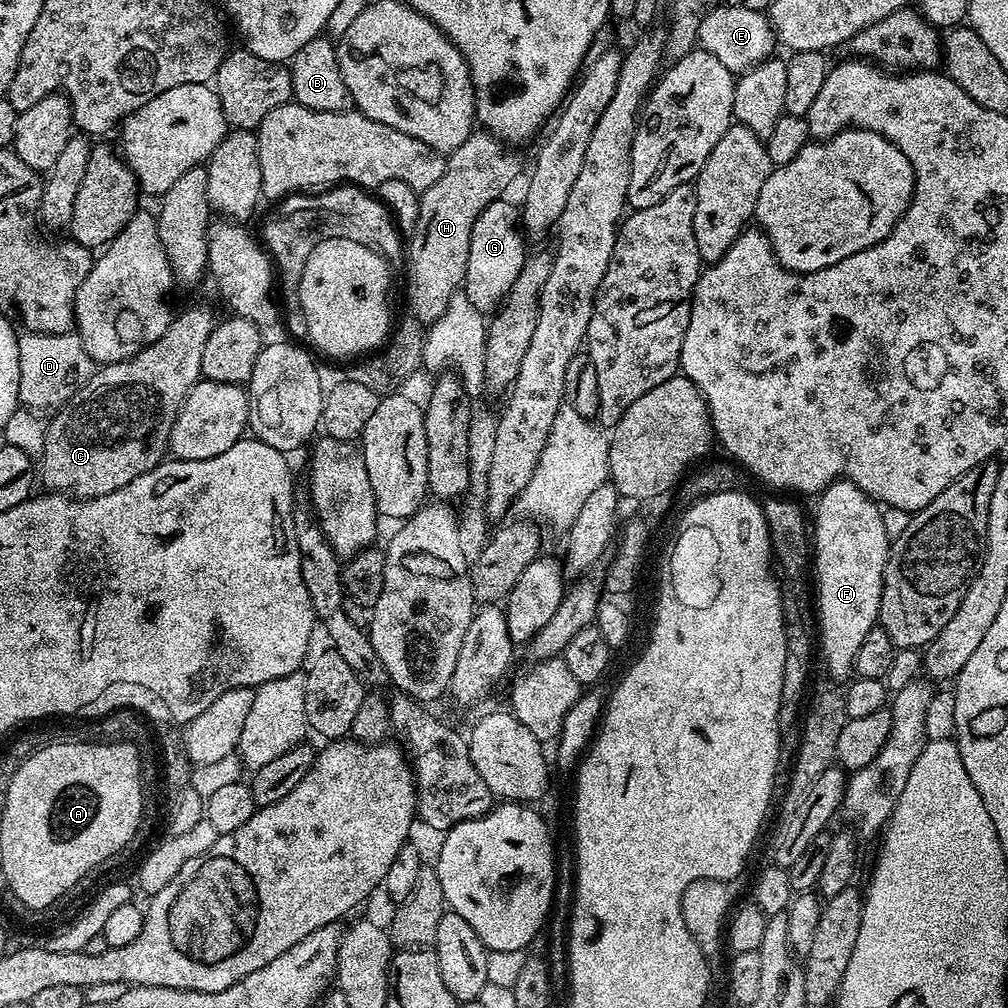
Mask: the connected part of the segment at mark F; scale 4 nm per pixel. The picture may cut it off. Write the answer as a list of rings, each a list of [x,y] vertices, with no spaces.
[[[836,480],[819,493],[814,530],[814,608],[820,611],[818,648],[824,651],[824,664],[832,676],[851,677],[858,646],[871,628],[877,627],[884,585],[884,567],[888,561],[890,533],[881,505],[869,498],[854,482]]]

